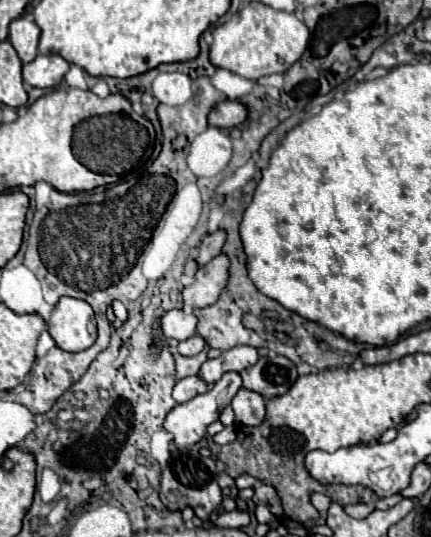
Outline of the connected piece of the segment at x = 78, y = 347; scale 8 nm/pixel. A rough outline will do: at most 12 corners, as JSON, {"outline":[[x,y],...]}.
{"outline":[[61,297],[47,331],[63,351],[91,347],[97,323],[91,305]]}

